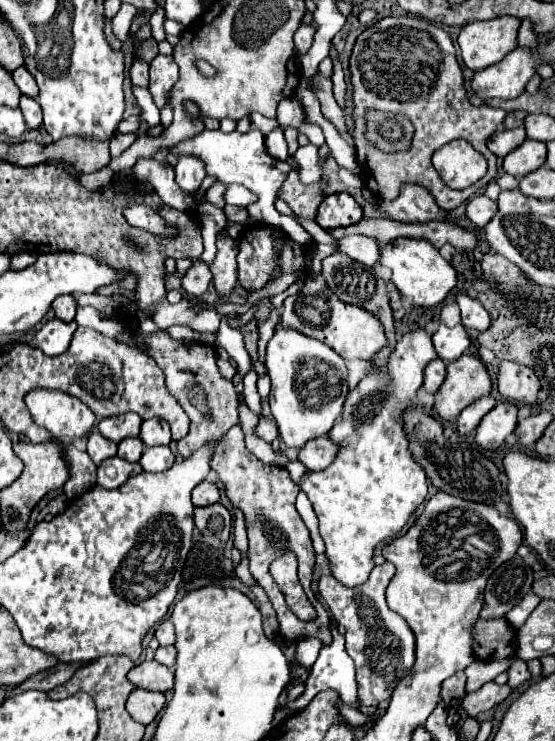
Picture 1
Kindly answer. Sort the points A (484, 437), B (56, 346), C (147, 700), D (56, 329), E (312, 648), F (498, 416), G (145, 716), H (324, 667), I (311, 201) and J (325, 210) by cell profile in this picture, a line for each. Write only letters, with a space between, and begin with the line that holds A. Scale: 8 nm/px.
A F
B D
C G
E
H
I
J

